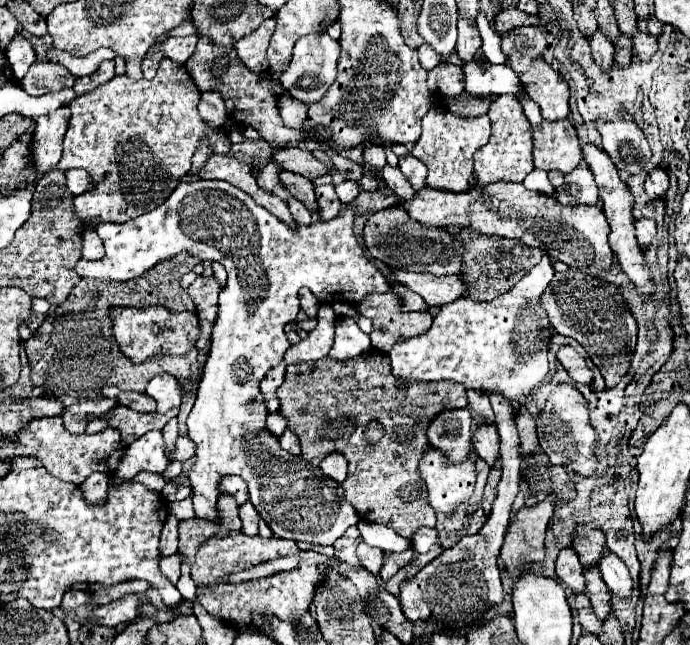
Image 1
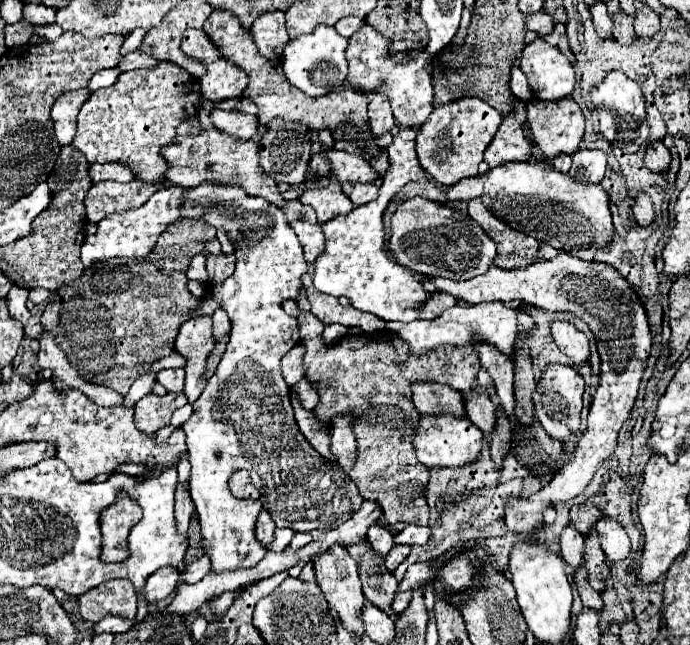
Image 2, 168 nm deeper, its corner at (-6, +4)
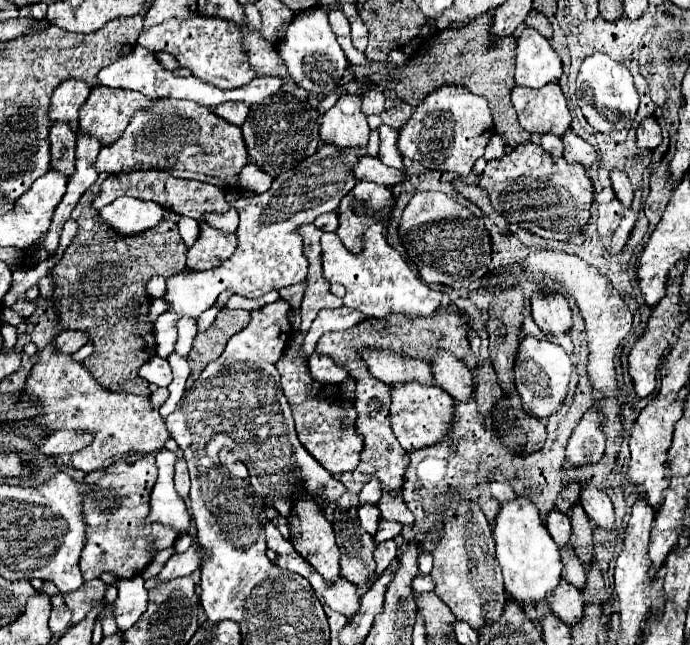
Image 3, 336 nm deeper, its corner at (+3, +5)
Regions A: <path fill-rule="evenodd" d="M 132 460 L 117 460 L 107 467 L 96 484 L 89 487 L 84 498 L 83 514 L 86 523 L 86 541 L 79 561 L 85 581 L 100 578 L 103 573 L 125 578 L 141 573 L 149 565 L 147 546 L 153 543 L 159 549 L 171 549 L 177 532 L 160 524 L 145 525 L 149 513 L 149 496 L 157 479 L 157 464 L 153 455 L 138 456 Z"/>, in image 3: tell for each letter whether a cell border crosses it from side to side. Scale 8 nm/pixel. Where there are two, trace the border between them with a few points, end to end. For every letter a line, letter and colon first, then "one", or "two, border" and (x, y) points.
A: one

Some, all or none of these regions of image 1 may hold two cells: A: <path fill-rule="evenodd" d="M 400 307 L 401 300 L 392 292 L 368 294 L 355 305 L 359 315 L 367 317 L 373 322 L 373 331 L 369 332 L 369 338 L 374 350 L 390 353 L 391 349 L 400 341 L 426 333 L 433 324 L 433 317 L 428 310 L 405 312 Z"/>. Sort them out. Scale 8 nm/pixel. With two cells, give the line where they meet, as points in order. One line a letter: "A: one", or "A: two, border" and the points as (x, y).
A: one

